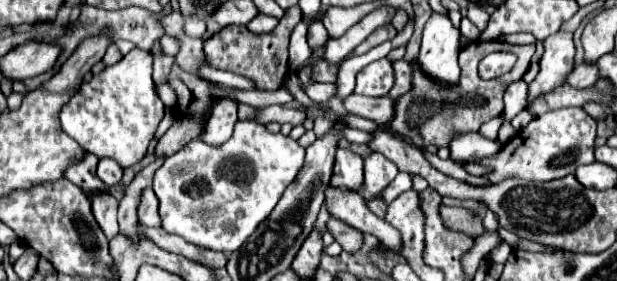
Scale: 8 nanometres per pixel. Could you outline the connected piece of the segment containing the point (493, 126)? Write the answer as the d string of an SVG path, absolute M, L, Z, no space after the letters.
M496 116L490 122L484 122L478 132L480 132L480 136L484 134L484 138L488 138L488 140L496 140L500 126L502 126L502 116Z

